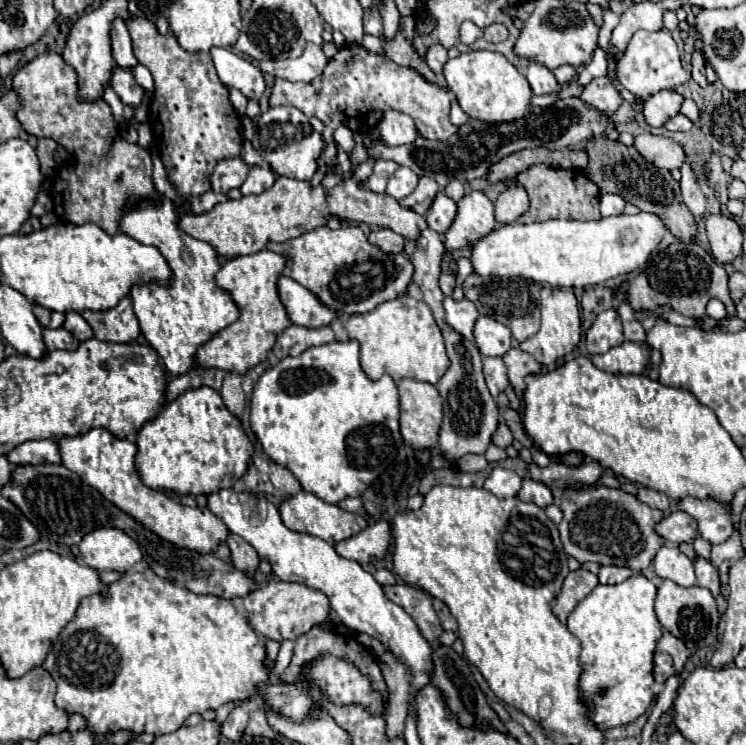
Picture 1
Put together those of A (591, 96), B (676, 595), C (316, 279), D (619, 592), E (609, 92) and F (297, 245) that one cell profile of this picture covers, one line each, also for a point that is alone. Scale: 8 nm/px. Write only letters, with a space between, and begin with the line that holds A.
A E
B
C F
D

